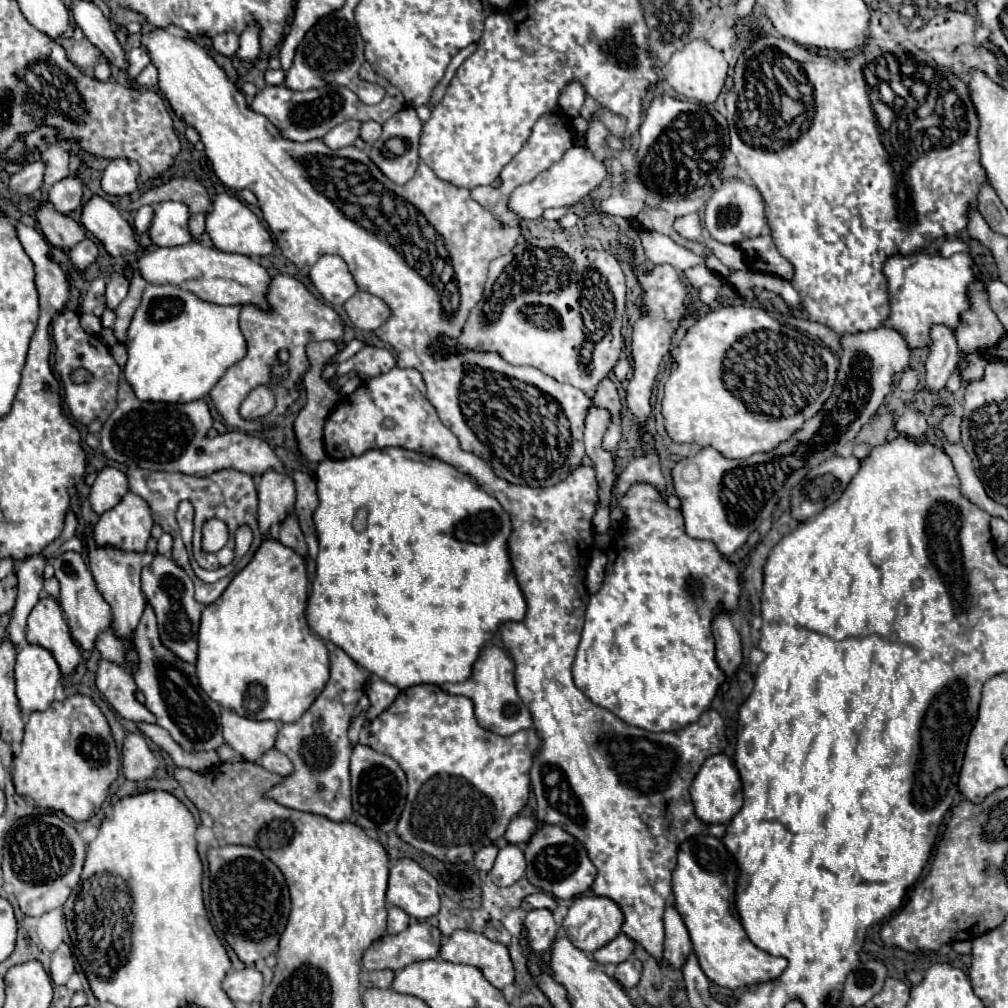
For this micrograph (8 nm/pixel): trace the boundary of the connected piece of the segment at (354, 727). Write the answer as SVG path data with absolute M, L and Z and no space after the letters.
M363 710L357 718L355 718L348 729L348 737L353 745L358 743L360 731L365 723L366 710Z

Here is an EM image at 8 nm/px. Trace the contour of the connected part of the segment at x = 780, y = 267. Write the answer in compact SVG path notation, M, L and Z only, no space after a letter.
M769 232L753 238L753 240L743 240L739 248L745 252L745 260L749 268L759 270L759 272L769 272L777 274L785 280L793 278L793 268L791 264L777 252Z

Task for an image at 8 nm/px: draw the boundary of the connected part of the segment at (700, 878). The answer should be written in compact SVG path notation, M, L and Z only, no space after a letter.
M699 834L685 840L679 846L677 868L673 872L675 906L683 916L683 922L693 942L693 950L707 978L731 990L751 988L755 984L775 980L787 968L785 958L777 958L763 952L745 934L741 918L735 910L737 878L739 878L737 860L723 846L719 838L711 834Z

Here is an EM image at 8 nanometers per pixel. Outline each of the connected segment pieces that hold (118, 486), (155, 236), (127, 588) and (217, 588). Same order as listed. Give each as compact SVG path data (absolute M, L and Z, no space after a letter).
M105 466L103 470L99 470L93 486L91 486L91 508L95 510L95 514L103 514L105 510L113 508L129 490L127 478L121 470L113 468L113 466Z
M163 202L153 206L155 214L151 220L151 240L157 246L183 246L185 242L207 242L211 244L207 234L195 236L189 228L191 214L187 206L181 202Z
M93 524L85 526L85 536L87 536L85 544L87 544L89 568L93 572L93 578L97 582L99 592L111 604L111 610L113 610L113 630L117 636L131 638L131 632L135 630L135 626L143 614L143 608L145 608L145 594L141 590L139 576L141 576L143 566L147 566L153 560L153 556L145 554L145 552L143 554L141 552L127 552L127 550L121 550L117 546L111 546L111 544L99 546L93 540Z
M195 576L193 582L195 582L195 600L197 600L199 604L203 604L203 606L213 604L213 602L223 594L223 590L225 590L225 578L223 578L223 580L217 580L215 584L205 584L205 582L201 582L201 580Z

